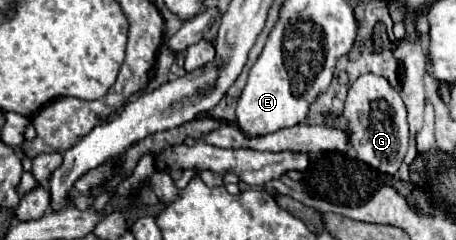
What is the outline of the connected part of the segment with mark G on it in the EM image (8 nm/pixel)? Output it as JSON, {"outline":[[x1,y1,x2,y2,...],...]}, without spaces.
{"outline":[[359,76,349,88,343,116,347,120,349,144,355,150,355,156,369,166,393,176,399,170,409,144,407,110,399,92,383,76]]}

